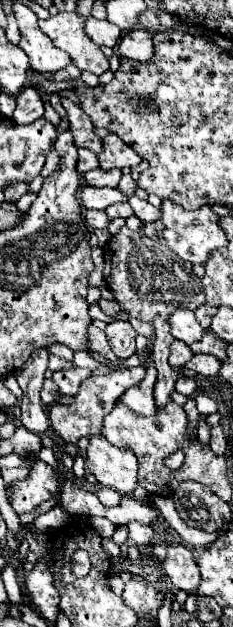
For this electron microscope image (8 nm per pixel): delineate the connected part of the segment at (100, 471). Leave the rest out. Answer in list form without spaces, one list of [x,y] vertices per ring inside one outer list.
[[[91,436],[85,452],[85,468],[97,478],[101,486],[113,488],[121,494],[131,494],[137,486],[137,458],[131,450],[111,446],[107,438]]]

